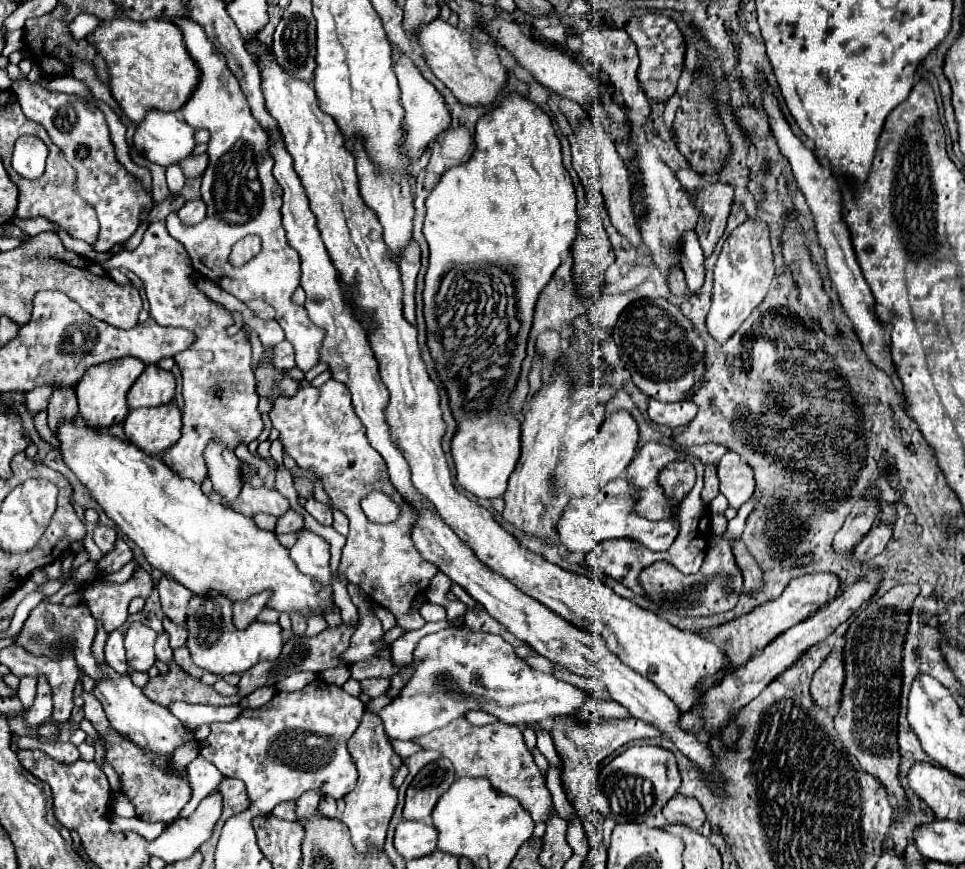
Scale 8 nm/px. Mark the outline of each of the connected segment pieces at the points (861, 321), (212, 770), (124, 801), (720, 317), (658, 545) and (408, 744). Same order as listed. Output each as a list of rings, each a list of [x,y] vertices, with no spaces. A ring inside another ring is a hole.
[[[765,88],[763,92],[763,104],[765,104],[765,112],[769,116],[769,124],[771,124],[771,130],[777,138],[777,144],[779,144],[779,150],[783,152],[783,156],[789,160],[791,168],[793,168],[793,174],[797,178],[797,184],[799,188],[803,190],[805,198],[807,198],[807,204],[815,216],[815,228],[817,228],[817,236],[819,236],[819,244],[821,248],[825,250],[825,260],[827,260],[827,268],[829,268],[829,276],[833,280],[833,286],[839,294],[839,302],[843,306],[843,310],[847,312],[849,320],[855,324],[855,330],[861,338],[861,344],[863,344],[863,350],[869,354],[869,360],[873,360],[873,364],[877,368],[883,368],[883,370],[889,370],[895,374],[895,366],[889,358],[889,332],[891,328],[887,326],[881,326],[877,322],[877,316],[873,314],[873,296],[871,296],[871,290],[863,278],[863,272],[857,264],[857,258],[855,258],[855,250],[853,250],[853,244],[851,244],[851,236],[849,236],[849,230],[841,218],[841,186],[837,182],[835,176],[831,176],[831,170],[823,168],[813,150],[809,146],[805,146],[789,128],[787,120],[783,118],[781,110],[779,110],[779,104],[777,100],[773,98],[773,94]]]
[[[197,756],[191,764],[189,764],[189,782],[191,782],[191,788],[193,788],[193,798],[189,800],[189,804],[181,810],[181,814],[177,818],[185,818],[189,816],[197,804],[209,794],[215,790],[215,786],[223,780],[221,772],[211,764],[207,762],[203,756]]]
[[[119,794],[116,796],[116,805],[113,811],[124,818],[133,818],[135,816],[135,808],[131,804],[131,800],[125,796],[125,794]]]
[[[759,218],[745,220],[729,234],[713,268],[713,298],[711,310],[707,314],[707,330],[719,344],[725,344],[745,322],[745,318],[761,304],[773,276],[775,268],[769,242],[769,226]]]
[[[619,476],[617,480],[611,480],[609,484],[605,484],[605,488],[599,492],[599,496],[571,498],[569,506],[565,508],[565,512],[557,524],[557,534],[559,534],[561,544],[569,552],[587,554],[603,540],[629,538],[633,542],[639,542],[641,546],[647,546],[649,550],[657,550],[657,552],[667,550],[679,534],[677,516],[671,516],[671,518],[665,518],[659,522],[649,522],[633,512],[635,502],[637,502],[637,492],[627,482],[625,476]]]
[[[390,740],[393,749],[401,757],[406,759],[422,750],[422,748],[412,741]]]

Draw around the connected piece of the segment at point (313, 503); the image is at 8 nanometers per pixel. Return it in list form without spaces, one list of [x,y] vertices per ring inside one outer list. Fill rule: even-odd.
[[[309,498],[305,504],[305,510],[323,526],[331,526],[333,524],[333,516],[331,516],[331,508],[327,504],[317,502],[315,498]]]

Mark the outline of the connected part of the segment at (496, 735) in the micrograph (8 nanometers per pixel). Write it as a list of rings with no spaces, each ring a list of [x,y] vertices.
[[[457,718],[451,724],[429,732],[417,740],[425,750],[437,750],[445,758],[449,758],[455,766],[457,776],[475,776],[491,780],[493,788],[499,792],[513,796],[521,802],[521,806],[531,814],[533,822],[547,822],[553,814],[551,792],[545,786],[545,776],[533,762],[531,752],[527,750],[521,730],[517,726],[495,722],[487,726],[471,726],[465,718]]]

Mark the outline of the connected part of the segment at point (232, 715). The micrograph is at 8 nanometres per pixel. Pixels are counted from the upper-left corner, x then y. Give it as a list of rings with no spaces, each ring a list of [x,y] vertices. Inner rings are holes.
[[[173,702],[169,712],[177,716],[183,724],[213,724],[213,722],[229,722],[241,716],[241,706],[203,706],[203,704],[187,704],[187,702]]]

